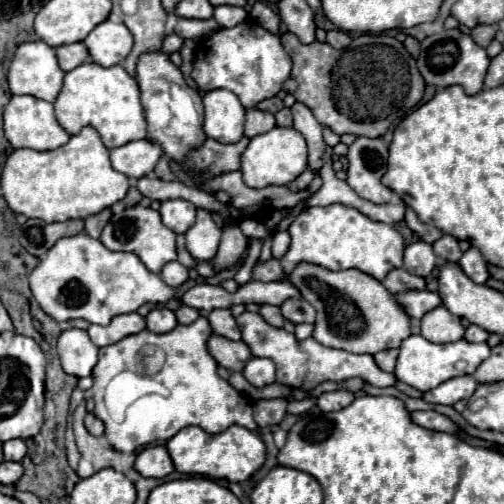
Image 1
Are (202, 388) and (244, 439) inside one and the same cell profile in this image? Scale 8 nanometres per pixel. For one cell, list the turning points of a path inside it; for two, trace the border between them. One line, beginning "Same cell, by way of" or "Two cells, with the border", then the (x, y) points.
Two cells, with the border (184, 428), (187, 426), (199, 426), (199, 428), (206, 430), (209, 434), (220, 434), (227, 430), (227, 428), (237, 424), (252, 431), (257, 430)

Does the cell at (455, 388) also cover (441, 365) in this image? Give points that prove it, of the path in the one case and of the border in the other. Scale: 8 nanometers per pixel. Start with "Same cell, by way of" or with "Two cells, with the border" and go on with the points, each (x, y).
Two cells, with the border (424, 393), (436, 388), (447, 380), (451, 380), (451, 378), (473, 375)

